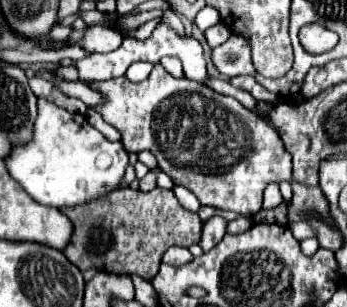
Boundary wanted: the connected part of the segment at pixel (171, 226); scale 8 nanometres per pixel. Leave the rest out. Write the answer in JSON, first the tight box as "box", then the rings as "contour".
{"box":[61,188,203,282],"contour":[[[125,188],[125,190],[117,190],[117,194],[111,194],[109,198],[105,198],[105,202],[89,202],[89,206],[75,206],[69,210],[61,210],[75,226],[73,236],[69,246],[65,248],[65,256],[81,270],[89,270],[89,268],[97,268],[101,272],[109,272],[109,274],[119,274],[119,276],[131,276],[137,274],[143,280],[151,282],[159,270],[161,258],[165,254],[167,248],[171,246],[183,246],[189,248],[193,244],[199,244],[201,240],[201,228],[203,222],[199,218],[197,212],[189,212],[185,210],[179,200],[175,198],[173,190],[165,190],[165,188],[153,188],[151,192],[141,192],[141,190],[133,190],[133,188]]]}

